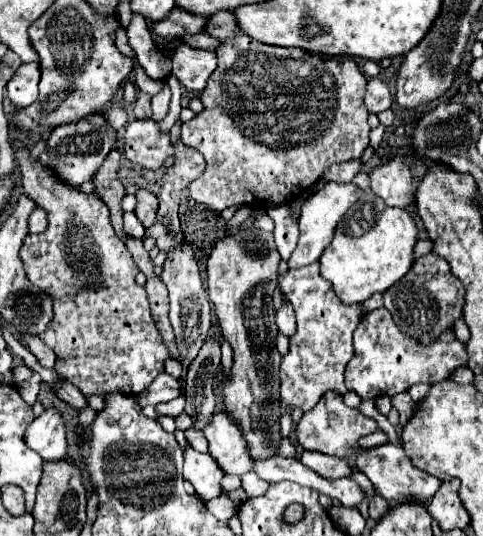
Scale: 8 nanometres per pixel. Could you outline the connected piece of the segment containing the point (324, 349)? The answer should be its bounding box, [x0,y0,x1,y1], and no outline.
[279,262,363,414]

